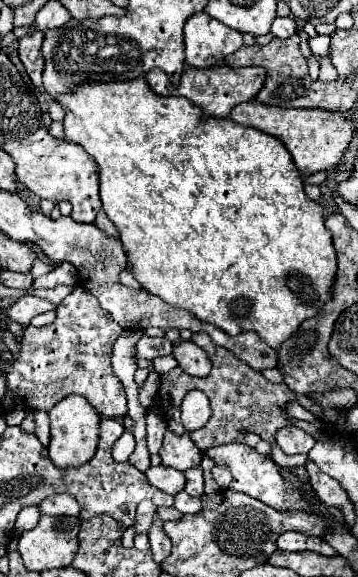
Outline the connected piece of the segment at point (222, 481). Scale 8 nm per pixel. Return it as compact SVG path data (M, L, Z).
M214 467L212 469L212 477L214 477L214 481L218 483L218 487L220 489L228 489L230 487L230 481L232 481L232 475L230 475L230 471L228 469L222 469L222 467Z

